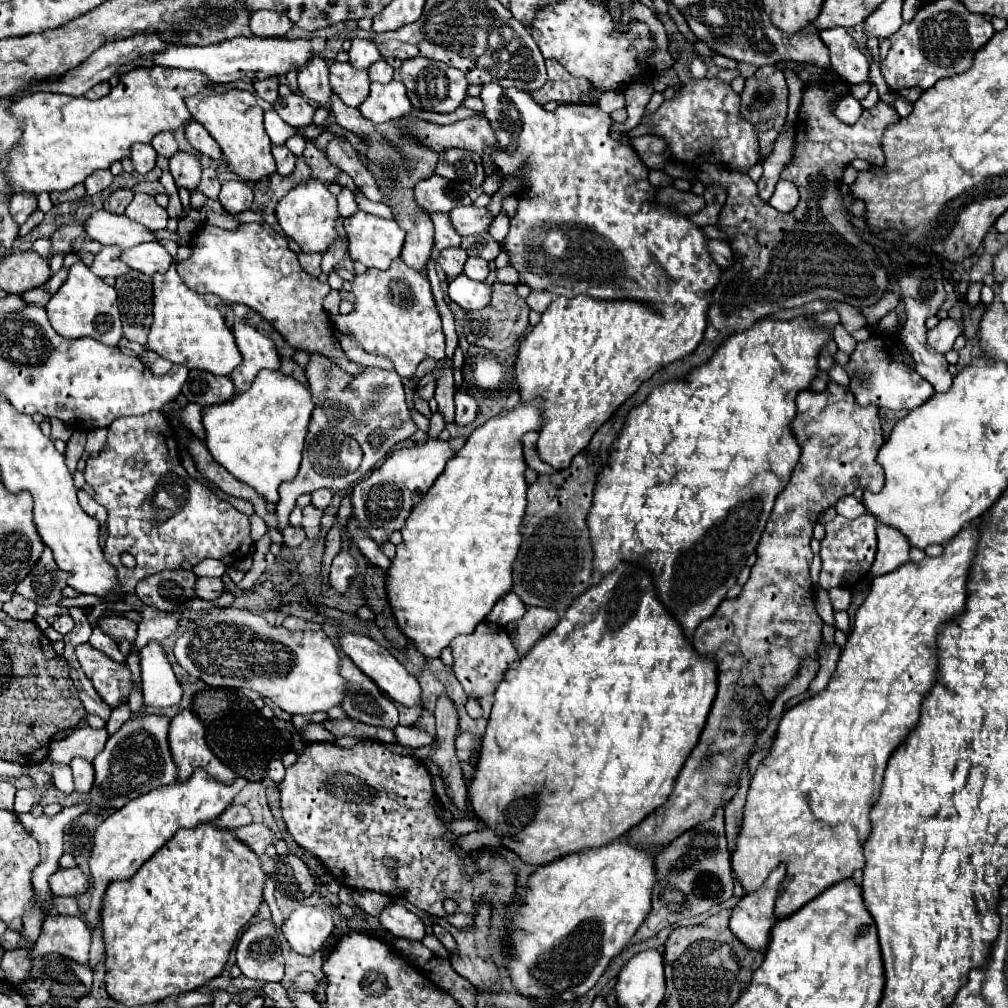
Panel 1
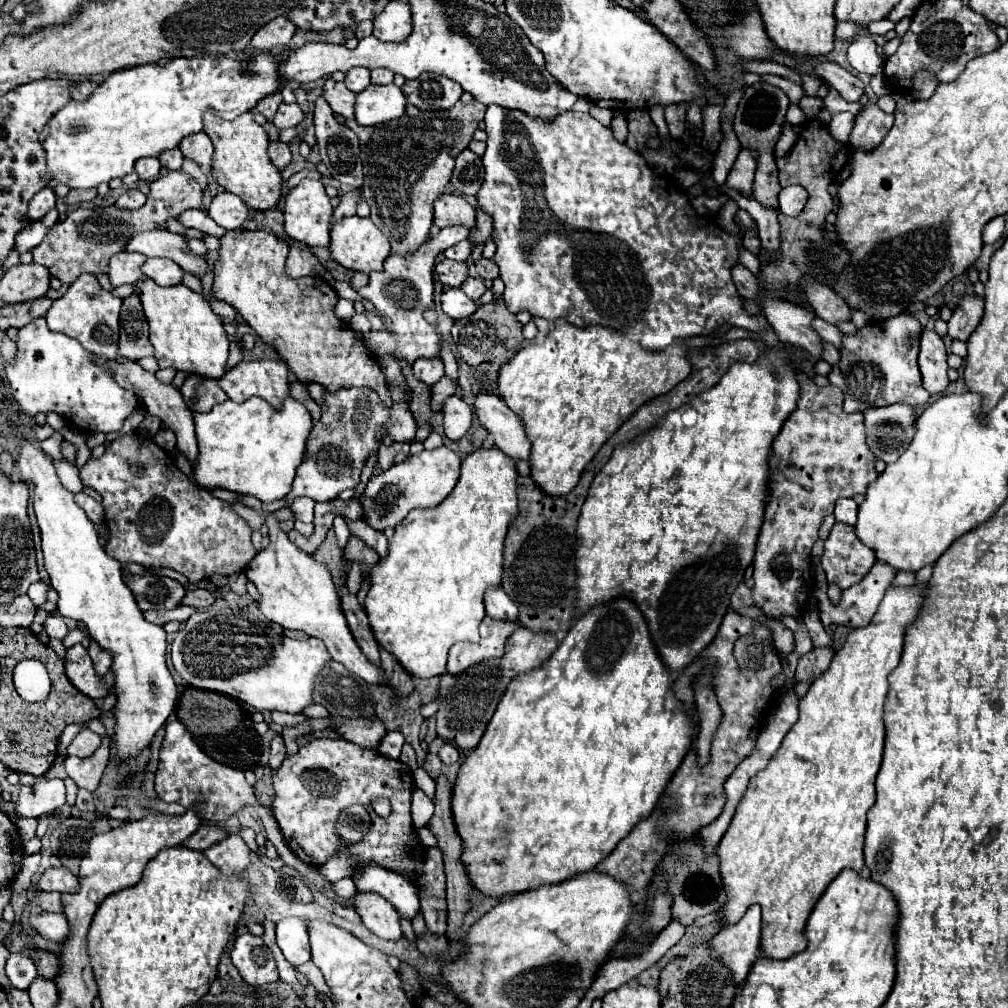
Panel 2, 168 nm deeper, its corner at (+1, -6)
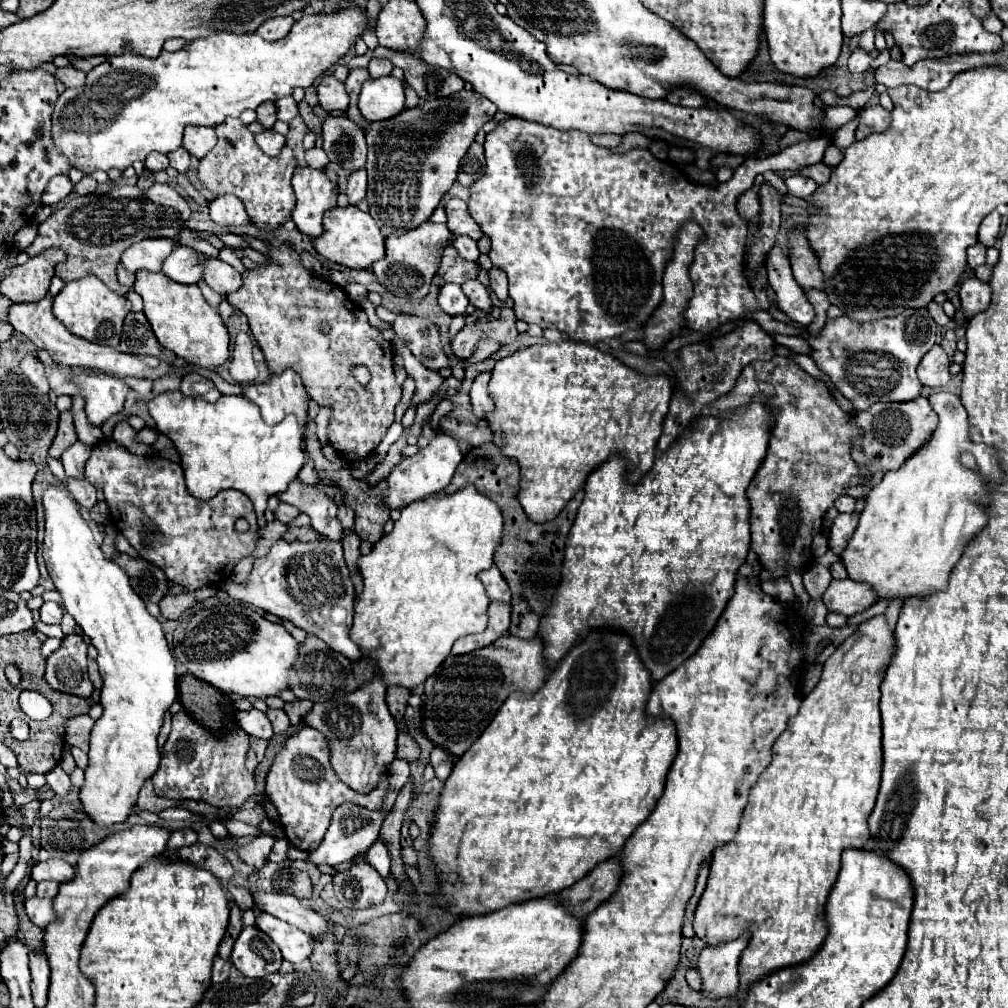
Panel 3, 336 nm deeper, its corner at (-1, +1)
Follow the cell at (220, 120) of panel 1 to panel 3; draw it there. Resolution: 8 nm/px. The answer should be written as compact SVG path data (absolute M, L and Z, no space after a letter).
M230 117L224 123L216 125L214 129L218 135L218 143L204 159L200 159L200 165L198 165L200 181L216 195L232 193L240 197L244 201L250 221L256 223L258 227L276 229L290 217L296 203L294 189L290 185L292 173L296 169L292 149L284 147L278 157L266 157L266 155L250 157L248 127L240 119Z

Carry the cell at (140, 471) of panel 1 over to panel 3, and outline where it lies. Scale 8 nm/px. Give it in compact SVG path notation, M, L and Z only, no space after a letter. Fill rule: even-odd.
M114 439L100 441L92 447L92 455L86 461L86 479L100 487L106 495L106 503L118 531L130 541L130 545L140 553L142 559L158 565L168 575L168 581L184 585L188 591L194 591L202 585L218 585L230 579L232 569L244 557L250 557L258 545L258 523L252 501L242 491L220 491L208 501L194 499L184 485L184 471L178 463L170 463L164 457L138 457L130 453L124 445ZM244 517L250 523L246 533L234 531L236 519Z

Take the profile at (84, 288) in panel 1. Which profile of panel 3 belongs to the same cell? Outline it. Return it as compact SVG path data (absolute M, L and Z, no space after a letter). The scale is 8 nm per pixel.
M88 275L84 279L76 279L64 285L64 289L54 297L52 313L54 317L76 337L88 339L92 343L116 347L122 335L122 323L126 313L130 311L130 301L112 289L108 289L98 277Z

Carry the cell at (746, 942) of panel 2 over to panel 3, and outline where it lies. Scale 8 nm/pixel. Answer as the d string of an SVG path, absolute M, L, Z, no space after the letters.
M744 931L738 939L710 945L702 949L698 959L698 971L702 977L702 993L710 997L730 997L738 993L738 961L748 947L750 931Z

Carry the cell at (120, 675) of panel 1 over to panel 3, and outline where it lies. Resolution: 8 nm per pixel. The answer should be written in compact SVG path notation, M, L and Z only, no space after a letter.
M80 635L64 637L62 647L48 657L44 677L56 691L80 697L92 695L94 685L86 671L86 643Z

